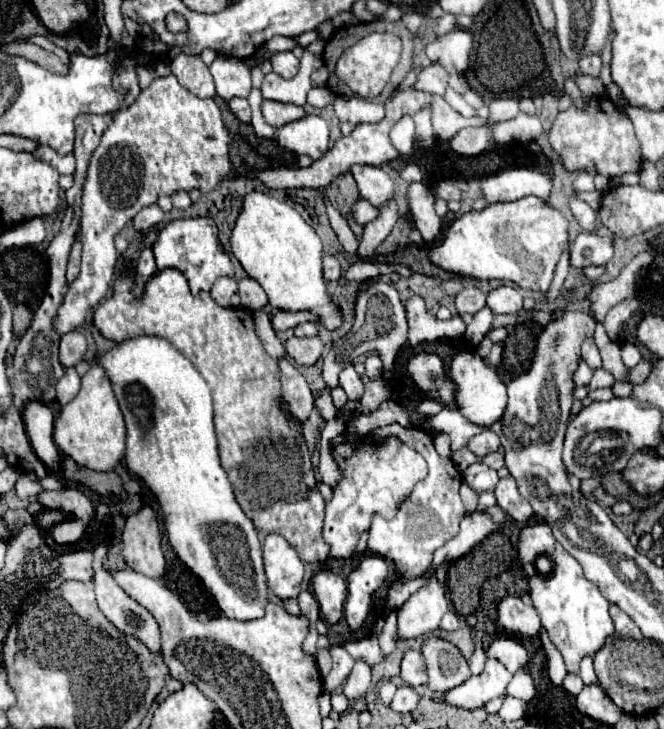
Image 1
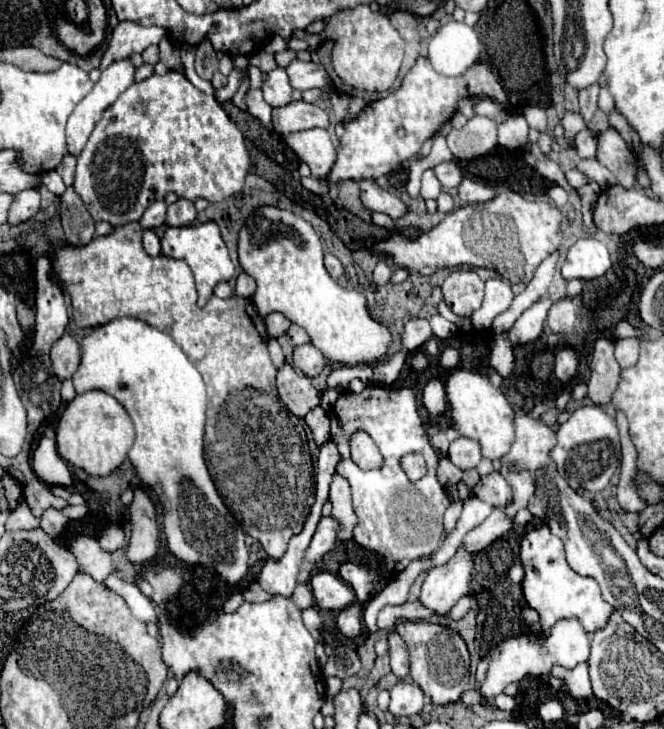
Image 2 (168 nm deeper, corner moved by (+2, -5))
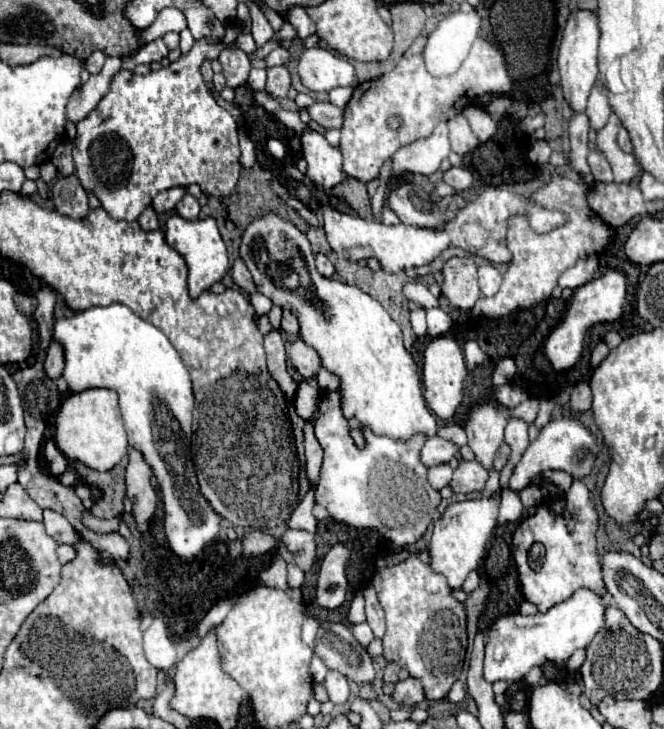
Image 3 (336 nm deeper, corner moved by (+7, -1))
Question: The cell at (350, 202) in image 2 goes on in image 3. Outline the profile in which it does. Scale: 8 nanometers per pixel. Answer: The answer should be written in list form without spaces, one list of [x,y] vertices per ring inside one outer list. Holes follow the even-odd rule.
[[[345,177],[339,185],[335,185],[331,189],[331,193],[335,197],[347,201],[359,213],[361,219],[365,219],[365,221],[371,221],[373,219],[371,201],[369,201],[369,195],[367,195],[367,189],[365,189],[365,183],[363,181],[357,181],[353,177]]]

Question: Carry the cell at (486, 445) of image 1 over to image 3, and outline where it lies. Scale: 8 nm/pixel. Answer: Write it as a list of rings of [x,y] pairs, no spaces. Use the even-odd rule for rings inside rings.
[[[429,437],[425,447],[421,449],[421,461],[431,467],[431,465],[441,465],[441,463],[449,463],[451,457],[455,457],[459,453],[459,447],[447,439],[441,437]]]

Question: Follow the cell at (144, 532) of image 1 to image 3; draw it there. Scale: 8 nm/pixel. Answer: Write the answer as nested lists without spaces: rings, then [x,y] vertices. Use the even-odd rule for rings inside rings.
[[[129,449],[129,465],[127,465],[127,497],[133,501],[133,517],[137,523],[137,531],[143,533],[149,527],[149,519],[157,507],[157,493],[151,485],[151,467],[145,463],[137,449]]]

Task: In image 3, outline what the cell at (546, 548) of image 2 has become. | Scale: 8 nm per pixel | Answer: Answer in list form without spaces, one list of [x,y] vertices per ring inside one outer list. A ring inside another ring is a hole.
[[[573,481],[571,489],[567,491],[569,507],[577,515],[577,525],[573,533],[565,527],[565,517],[555,517],[547,509],[547,505],[541,505],[537,513],[529,519],[525,519],[517,531],[513,533],[513,557],[519,571],[521,591],[527,601],[535,603],[541,613],[547,613],[553,605],[569,599],[577,589],[589,589],[597,593],[599,597],[605,597],[607,591],[603,587],[601,579],[601,565],[597,555],[597,543],[595,543],[595,531],[597,531],[597,509],[591,499],[589,489],[581,481]],[[533,543],[543,543],[547,549],[543,567],[539,571],[533,571],[527,565],[527,553]]]

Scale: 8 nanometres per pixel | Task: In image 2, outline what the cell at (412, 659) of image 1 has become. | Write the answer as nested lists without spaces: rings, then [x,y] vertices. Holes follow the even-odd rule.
[[[396,631],[388,633],[386,639],[390,643],[390,667],[392,667],[392,673],[402,679],[402,677],[408,675],[408,669],[410,669],[408,653],[406,653],[406,643],[402,641],[402,637],[398,637]]]

